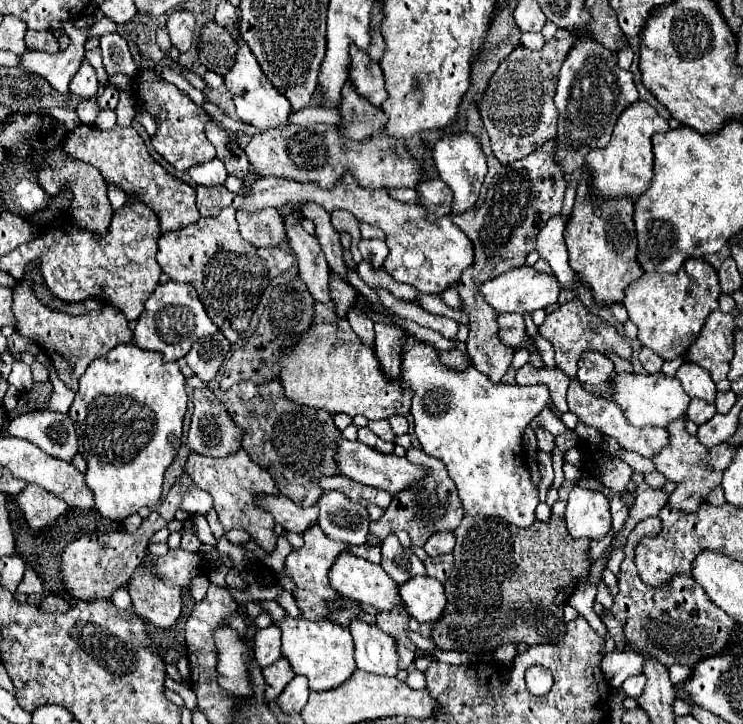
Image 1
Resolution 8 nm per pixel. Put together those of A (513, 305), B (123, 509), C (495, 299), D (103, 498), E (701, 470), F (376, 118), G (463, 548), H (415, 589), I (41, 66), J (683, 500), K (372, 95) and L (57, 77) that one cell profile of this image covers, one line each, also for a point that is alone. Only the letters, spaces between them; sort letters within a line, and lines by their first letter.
A C
B D
E J
F
G
H
I L
K

